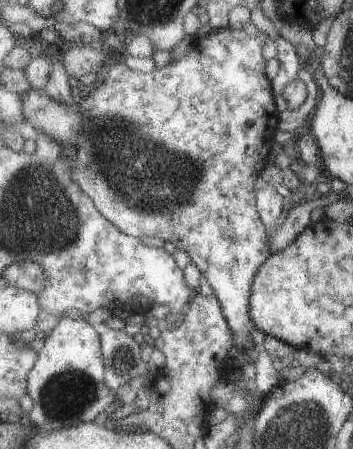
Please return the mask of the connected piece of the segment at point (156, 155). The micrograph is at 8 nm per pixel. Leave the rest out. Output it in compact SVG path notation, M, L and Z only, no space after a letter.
M249 22L242 30L235 30L231 27L220 28L214 30L206 37L199 37L196 33L196 45L194 51L189 53L187 58L180 61L169 62L160 68L154 68L148 73L141 73L136 70L131 70L122 62L121 57L115 57L110 60L102 72L102 79L96 89L87 97L81 99L78 104L65 104L60 101L53 100L43 89L29 89L20 95L23 101L23 114L37 132L43 131L51 135L55 140L63 143L64 146L76 146L77 159L74 161L76 166L73 169L73 180L85 191L96 204L101 214L105 215L117 228L125 234L139 237L157 237L165 242L171 242L176 246L176 249L184 250L190 254L190 259L198 270L201 276L207 278L215 291L216 297L219 299L223 314L230 324L234 344L244 351L250 351L250 355L243 355L242 361L236 366L233 371L238 371L239 380L233 381L237 386L241 385L248 389L247 395L241 395L247 404L252 400L251 394L255 392L254 382L251 380L244 381L243 372L249 364L259 364L265 360L265 355L261 351L261 347L253 342L253 332L257 329L257 325L250 311L252 303L252 288L253 281L256 279L260 268L269 260L273 254L270 250L270 236L266 229L265 223L258 213L255 182L259 180L263 168L271 162L271 154L273 148L273 138L277 134L277 130L281 124L281 111L278 109L276 98L274 96L274 88L271 88L271 80L265 74L265 56L263 56L263 46L267 42L267 34L263 34L253 22Z

